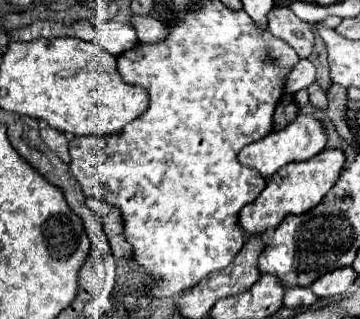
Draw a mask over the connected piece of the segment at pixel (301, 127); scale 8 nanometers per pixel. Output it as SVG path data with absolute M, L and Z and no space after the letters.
M297 115L295 121L291 121L285 129L269 133L265 139L259 139L257 143L249 143L243 151L239 151L239 161L247 167L257 169L265 179L275 175L275 171L291 161L305 161L313 155L321 153L327 145L327 133L323 123L315 115Z

